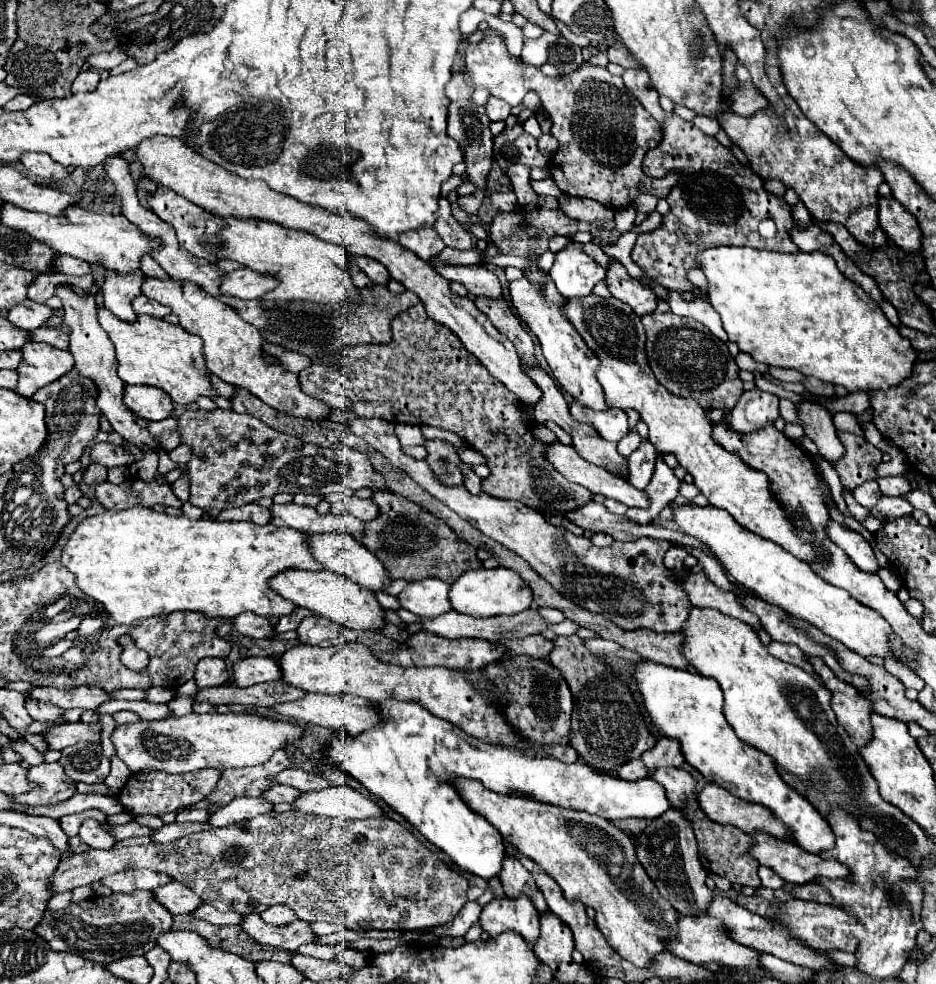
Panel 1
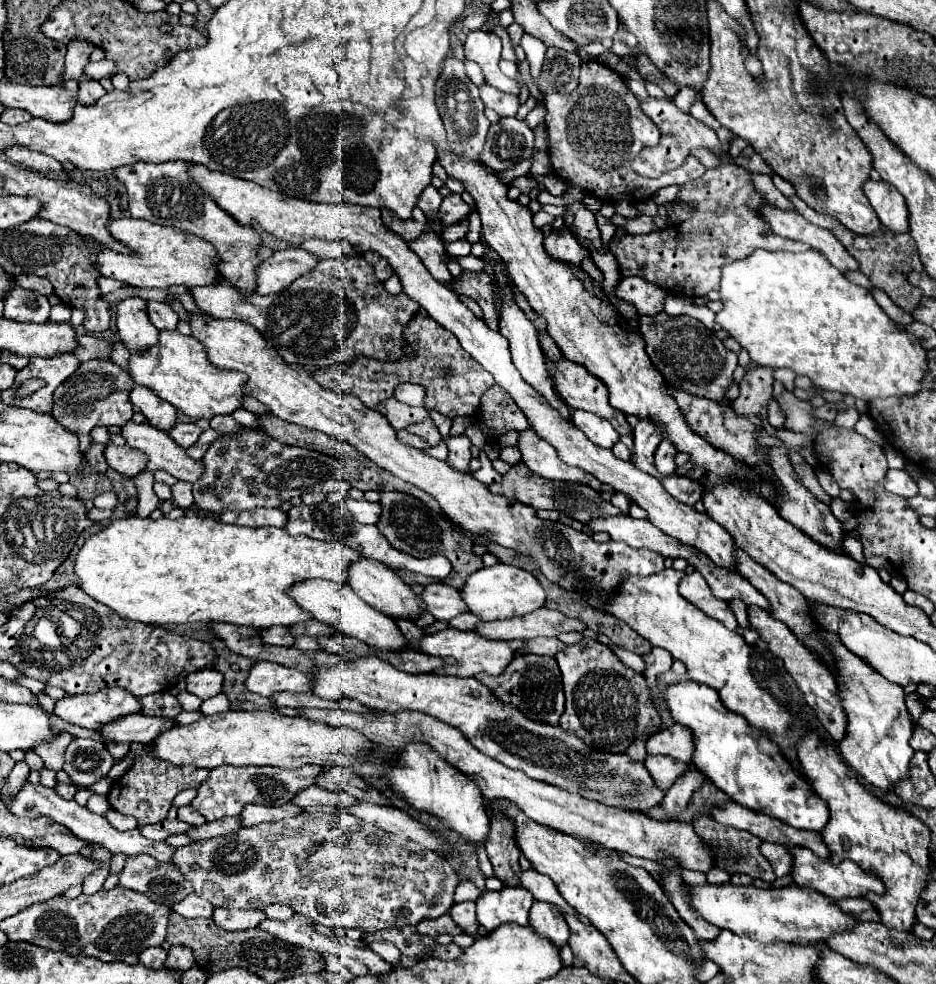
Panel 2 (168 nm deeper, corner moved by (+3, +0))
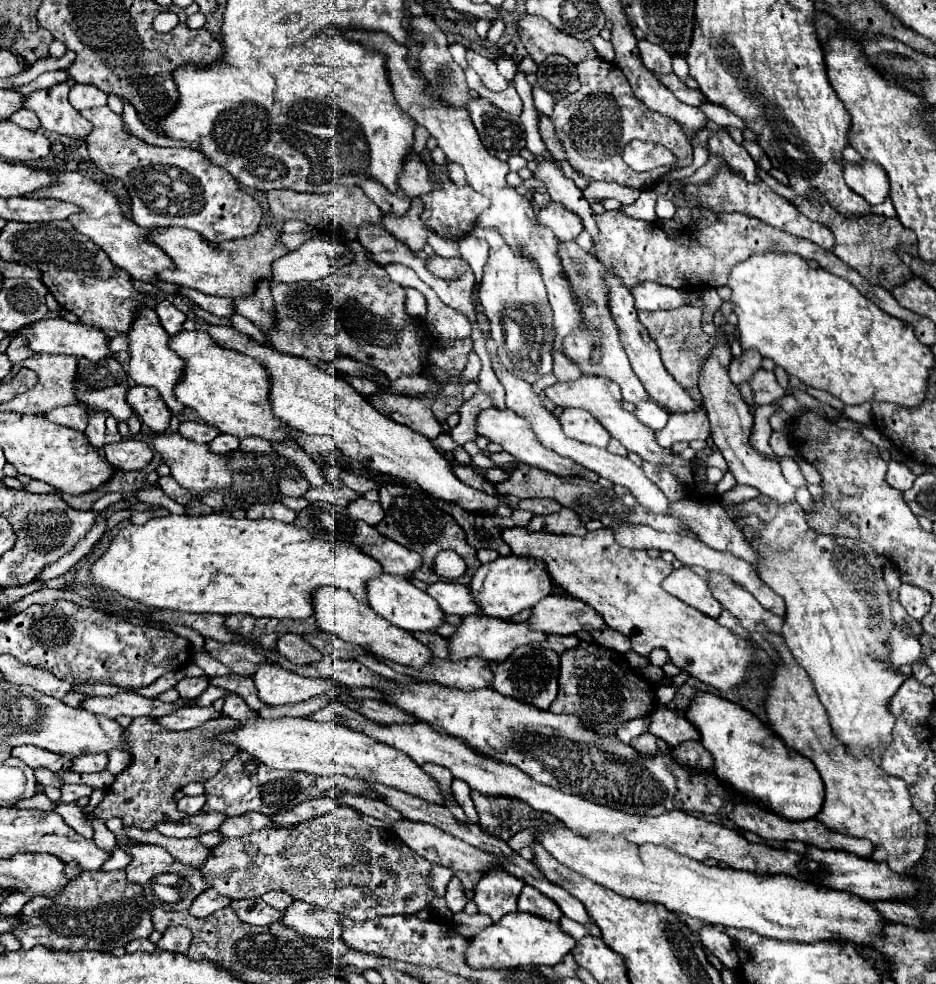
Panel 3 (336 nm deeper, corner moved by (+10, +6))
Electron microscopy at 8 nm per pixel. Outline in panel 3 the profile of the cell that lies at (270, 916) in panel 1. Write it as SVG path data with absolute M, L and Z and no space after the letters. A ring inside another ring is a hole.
M268 892L268 894L262 896L262 900L266 904L270 904L272 908L278 908L278 910L284 910L294 902L294 898L290 894L286 894L286 892Z

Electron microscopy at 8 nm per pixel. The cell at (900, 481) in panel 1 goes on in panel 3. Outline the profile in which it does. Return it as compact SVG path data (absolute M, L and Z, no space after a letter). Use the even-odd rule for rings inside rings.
M878 448L878 452L888 464L886 482L888 482L892 488L898 488L898 490L902 490L902 492L904 492L904 490L908 490L908 488L912 488L914 478L916 478L916 476L912 474L912 470L910 470L906 464L894 462L887 450Z

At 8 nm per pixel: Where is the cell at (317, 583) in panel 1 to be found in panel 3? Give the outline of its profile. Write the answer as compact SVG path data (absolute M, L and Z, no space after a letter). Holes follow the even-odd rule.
M328 586L316 590L314 592L314 618L322 630L336 634L344 642L362 646L364 650L368 650L370 654L378 658L384 658L402 666L412 666L416 670L428 666L434 660L430 648L426 648L422 642L416 642L416 638L410 632L400 630L398 626L390 624L386 618L378 616L368 604L358 602L346 590L336 590Z

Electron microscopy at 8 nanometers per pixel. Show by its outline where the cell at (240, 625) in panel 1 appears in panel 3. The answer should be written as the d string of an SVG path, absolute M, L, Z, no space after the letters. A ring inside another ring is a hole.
M284 634L284 636L280 636L280 640L278 640L278 652L288 662L298 664L298 666L308 666L308 664L320 662L320 658L322 658L322 654L316 648L312 648L298 634Z

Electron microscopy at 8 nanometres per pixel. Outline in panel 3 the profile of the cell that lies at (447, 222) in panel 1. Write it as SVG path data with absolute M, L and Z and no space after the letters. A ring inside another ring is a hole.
M414 150L408 154L408 160L404 162L404 172L400 172L400 184L398 186L410 198L422 196L422 194L432 190L432 184L428 180L428 168Z

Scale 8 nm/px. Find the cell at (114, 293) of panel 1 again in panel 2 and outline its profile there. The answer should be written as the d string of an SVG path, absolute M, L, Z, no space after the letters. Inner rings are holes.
M139 296L125 298L115 308L115 324L119 338L127 344L129 350L145 350L157 342L159 330L147 320L145 300Z

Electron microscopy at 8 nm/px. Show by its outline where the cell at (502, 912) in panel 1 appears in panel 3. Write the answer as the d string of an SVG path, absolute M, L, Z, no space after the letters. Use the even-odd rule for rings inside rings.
M492 870L484 874L474 888L474 902L478 912L488 914L494 922L498 922L504 914L516 912L516 900L522 888L524 880L508 872Z

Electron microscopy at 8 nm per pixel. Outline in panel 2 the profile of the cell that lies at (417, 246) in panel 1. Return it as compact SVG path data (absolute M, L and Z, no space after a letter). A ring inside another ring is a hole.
M419 208L413 210L413 216L409 220L399 220L397 216L393 216L387 210L381 210L381 214L383 214L383 224L389 230L393 230L395 234L399 234L405 242L411 242L427 232L427 218Z

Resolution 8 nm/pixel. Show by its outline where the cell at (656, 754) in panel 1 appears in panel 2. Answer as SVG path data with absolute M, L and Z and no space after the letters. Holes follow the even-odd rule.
M673 724L671 728L653 734L647 740L647 754L663 754L689 764L693 756L691 730L681 724Z

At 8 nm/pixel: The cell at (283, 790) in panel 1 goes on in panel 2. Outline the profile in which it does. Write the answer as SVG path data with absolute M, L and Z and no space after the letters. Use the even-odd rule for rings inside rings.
M309 786L307 790L301 790L299 794L295 794L295 798L291 800L295 806L301 806L301 808L307 808L307 806L349 806L355 802L355 798L351 798L349 794L343 794L343 792L327 792L319 786Z

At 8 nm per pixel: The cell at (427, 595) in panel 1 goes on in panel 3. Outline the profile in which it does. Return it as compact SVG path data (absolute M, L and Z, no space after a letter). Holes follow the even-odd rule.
M436 582L428 586L426 590L446 614L458 614L458 616L470 616L480 612L476 608L476 602L472 600L472 592L468 592L468 586L458 584L458 582Z

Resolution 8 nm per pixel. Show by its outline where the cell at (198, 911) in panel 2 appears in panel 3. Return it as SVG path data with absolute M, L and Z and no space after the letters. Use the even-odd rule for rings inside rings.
M210 888L210 890L202 892L202 894L194 900L194 904L190 906L188 912L190 912L192 916L206 918L206 916L210 916L210 914L214 914L216 910L222 910L222 908L226 908L226 906L230 906L230 900L228 900L226 896L220 896L214 888Z

